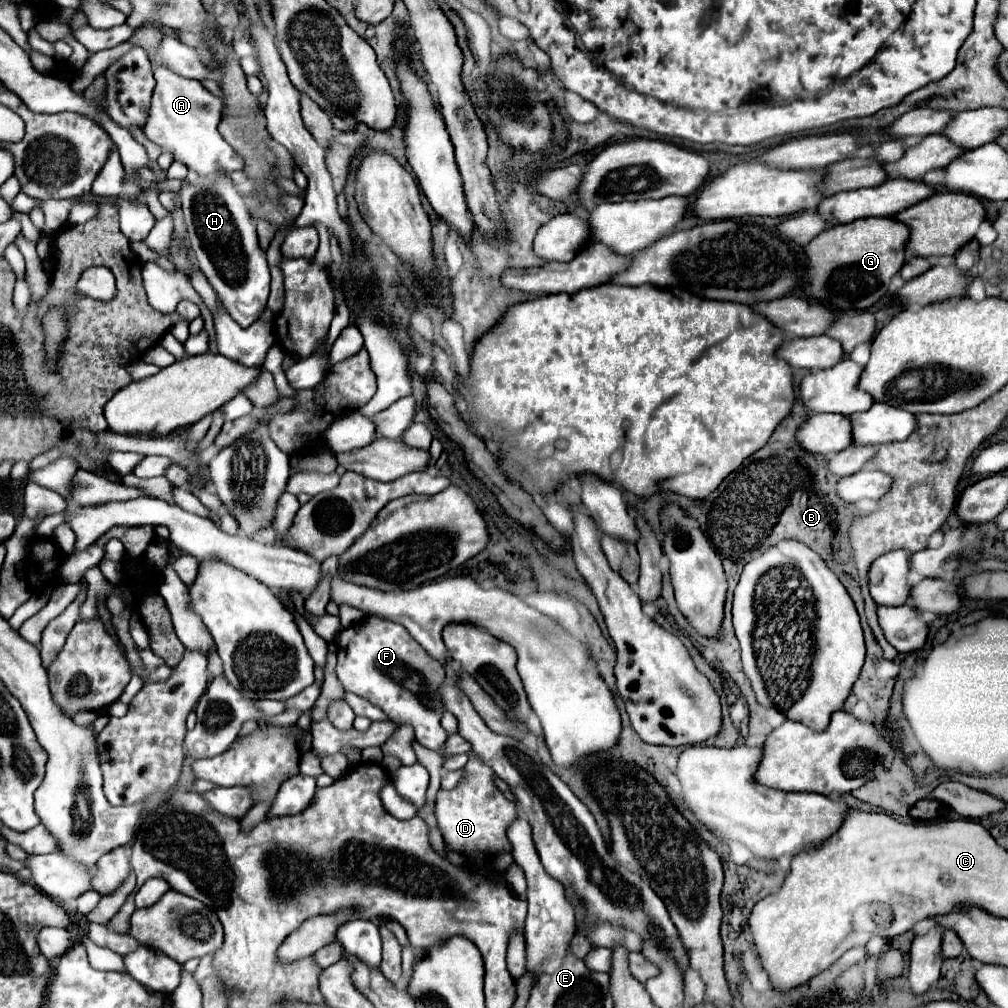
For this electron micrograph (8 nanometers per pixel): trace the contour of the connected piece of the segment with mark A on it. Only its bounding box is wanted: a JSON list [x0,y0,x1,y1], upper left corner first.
[143,64,243,176]

